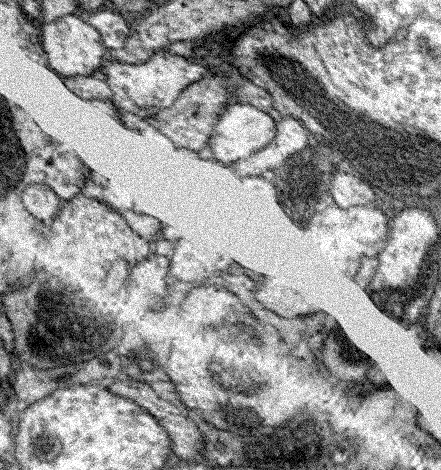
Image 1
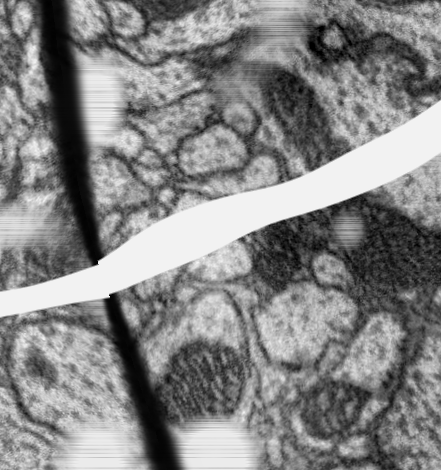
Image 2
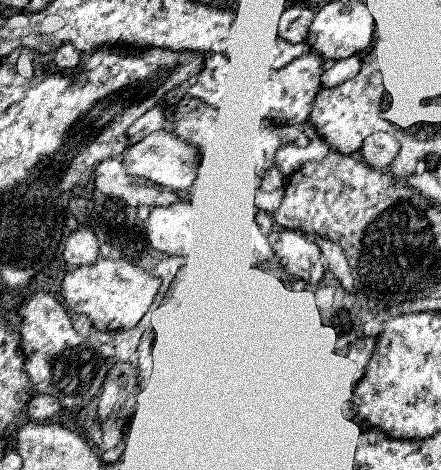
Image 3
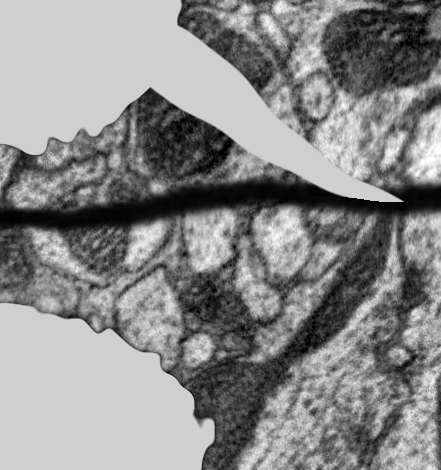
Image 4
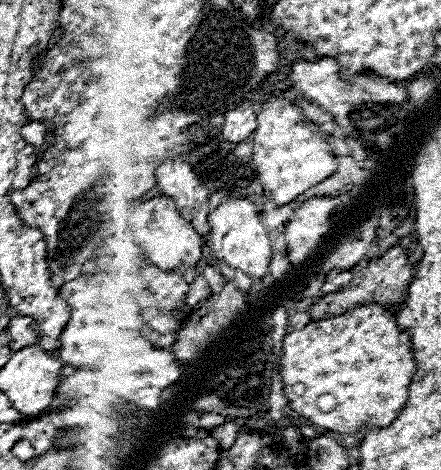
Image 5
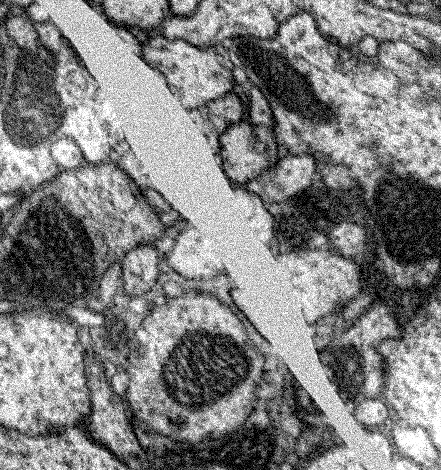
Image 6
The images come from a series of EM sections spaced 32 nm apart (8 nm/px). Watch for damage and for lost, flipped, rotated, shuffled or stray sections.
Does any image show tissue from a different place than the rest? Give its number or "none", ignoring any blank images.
none

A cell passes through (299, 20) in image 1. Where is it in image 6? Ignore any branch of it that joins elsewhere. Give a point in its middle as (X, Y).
(368, 47)

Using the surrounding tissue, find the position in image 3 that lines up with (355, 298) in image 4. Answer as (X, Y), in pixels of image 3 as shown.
(125, 89)

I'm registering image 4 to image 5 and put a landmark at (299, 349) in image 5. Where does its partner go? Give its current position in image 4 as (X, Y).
(115, 128)

